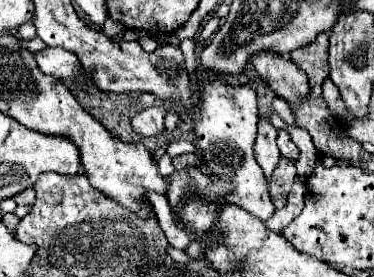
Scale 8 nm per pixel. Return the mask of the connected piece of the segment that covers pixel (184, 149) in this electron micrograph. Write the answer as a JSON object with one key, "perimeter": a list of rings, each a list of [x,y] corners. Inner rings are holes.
{"perimeter":[[[180,139],[180,141],[172,141],[172,143],[168,145],[168,155],[170,155],[170,157],[182,155],[182,153],[196,153],[196,147],[194,147],[194,143]]]}

